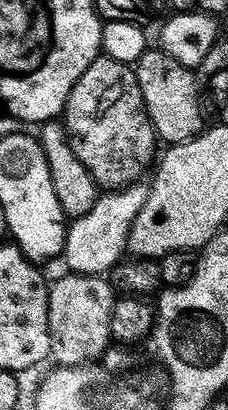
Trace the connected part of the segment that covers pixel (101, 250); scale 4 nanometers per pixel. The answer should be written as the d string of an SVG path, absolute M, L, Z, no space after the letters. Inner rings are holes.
M128 185L100 194L99 200L80 219L70 220L67 238L61 254L67 262L66 270L76 275L102 276L111 270L116 262L124 258L127 251L129 229L147 196L147 187Z

